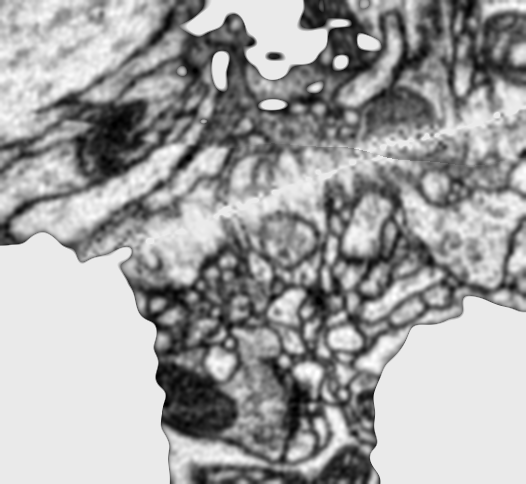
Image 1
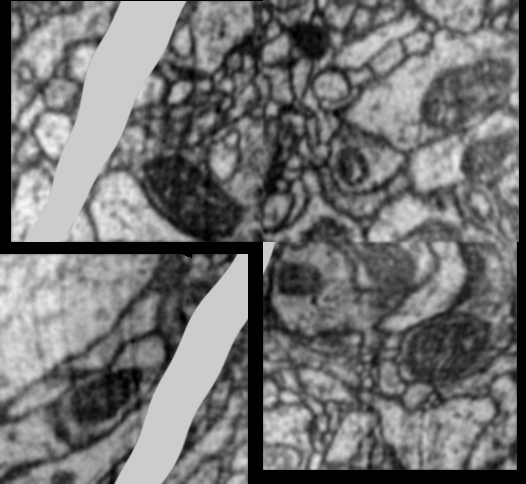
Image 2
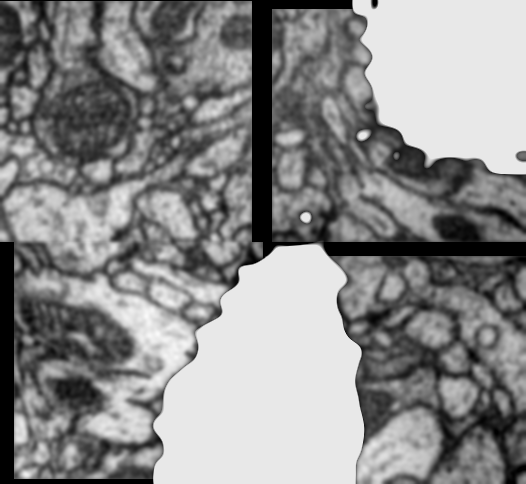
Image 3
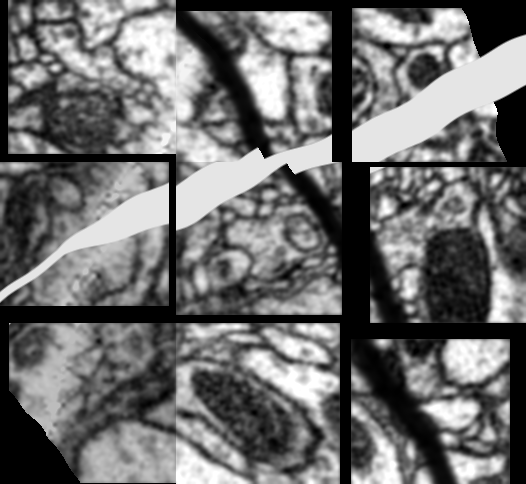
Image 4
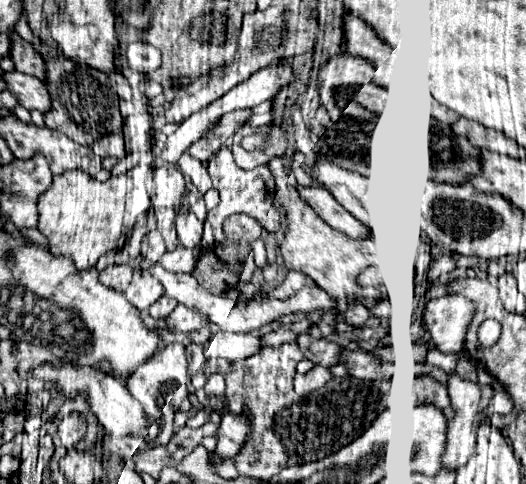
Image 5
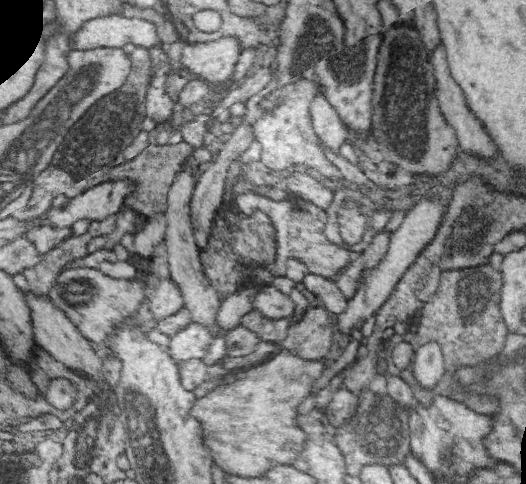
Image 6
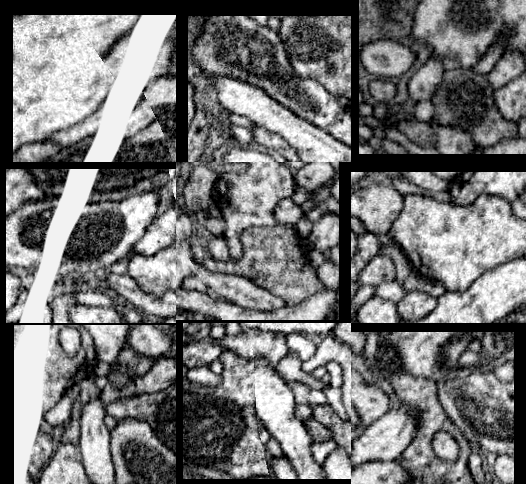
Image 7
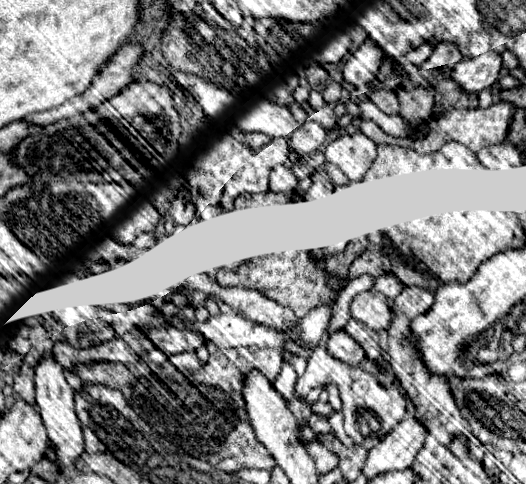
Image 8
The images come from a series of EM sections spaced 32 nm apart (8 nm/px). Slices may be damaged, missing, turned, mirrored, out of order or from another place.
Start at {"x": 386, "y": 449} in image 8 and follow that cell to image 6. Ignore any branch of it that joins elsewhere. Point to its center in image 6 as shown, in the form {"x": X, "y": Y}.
{"x": 57, "y": 336}

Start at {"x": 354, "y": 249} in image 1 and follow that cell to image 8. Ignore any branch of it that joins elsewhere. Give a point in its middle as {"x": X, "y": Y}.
{"x": 354, "y": 152}

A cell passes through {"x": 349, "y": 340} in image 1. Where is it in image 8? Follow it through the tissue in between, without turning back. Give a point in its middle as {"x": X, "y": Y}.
{"x": 343, "y": 346}

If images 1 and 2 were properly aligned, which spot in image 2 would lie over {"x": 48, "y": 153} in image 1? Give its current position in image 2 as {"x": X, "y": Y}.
{"x": 35, "y": 417}

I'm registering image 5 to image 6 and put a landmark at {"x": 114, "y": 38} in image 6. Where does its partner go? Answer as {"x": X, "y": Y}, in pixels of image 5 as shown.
{"x": 455, "y": 430}

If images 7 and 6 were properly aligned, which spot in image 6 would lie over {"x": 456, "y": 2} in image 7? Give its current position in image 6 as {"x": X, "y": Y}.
{"x": 465, "y": 444}

